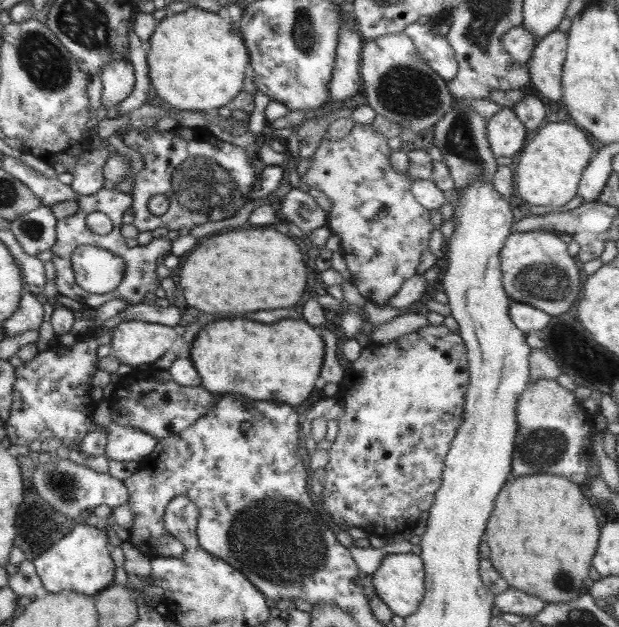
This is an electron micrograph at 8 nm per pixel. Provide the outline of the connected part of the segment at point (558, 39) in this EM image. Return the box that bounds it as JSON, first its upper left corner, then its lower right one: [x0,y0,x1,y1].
[526,31,568,103]

